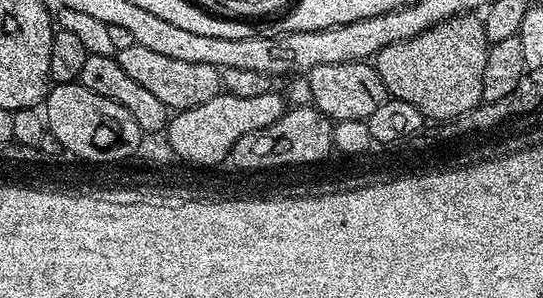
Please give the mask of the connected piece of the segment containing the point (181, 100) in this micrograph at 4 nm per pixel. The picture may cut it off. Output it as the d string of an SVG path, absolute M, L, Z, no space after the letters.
M136 42L128 45L128 49L117 51L116 58L120 69L124 69L124 73L128 73L128 77L132 77L140 85L144 85L144 89L149 89L174 113L196 109L196 105L204 105L204 101L212 101L212 97L221 95L224 91L222 71L216 65L176 61L172 57L155 53L153 49L147 49L145 45Z

